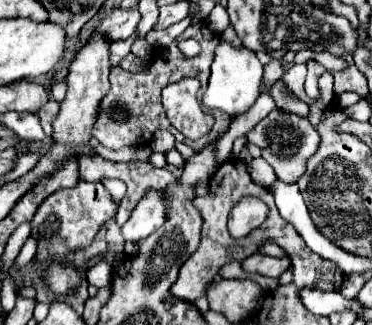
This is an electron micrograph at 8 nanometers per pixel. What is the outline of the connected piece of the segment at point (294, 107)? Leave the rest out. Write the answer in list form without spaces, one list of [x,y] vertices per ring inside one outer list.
[[[278,80],[278,82],[270,88],[270,96],[274,98],[276,108],[280,108],[280,110],[296,112],[296,114],[300,114],[300,116],[306,116],[306,114],[308,114],[308,106],[304,106],[304,102],[298,100],[298,96],[292,94],[282,80]]]

